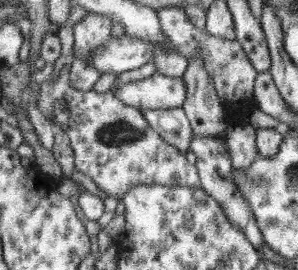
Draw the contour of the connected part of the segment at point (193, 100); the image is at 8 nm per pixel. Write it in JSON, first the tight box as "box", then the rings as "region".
{"box":[182,59,229,137],"region":[[[190,59],[184,82],[186,99],[182,108],[191,123],[194,135],[218,137],[219,133],[227,131],[229,124],[226,113],[201,60]]]}

